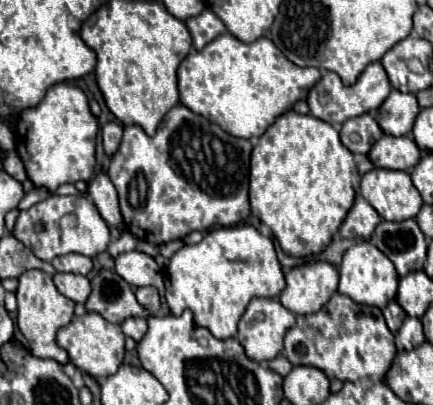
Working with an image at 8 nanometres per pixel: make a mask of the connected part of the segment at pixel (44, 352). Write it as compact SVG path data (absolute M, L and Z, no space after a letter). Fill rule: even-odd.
M26 270L26 274L20 276L20 286L16 290L16 296L18 296L18 328L30 344L30 352L38 358L52 358L60 364L68 364L70 358L66 350L62 350L56 344L56 330L72 320L74 302L62 296L54 286L52 276L42 270Z

